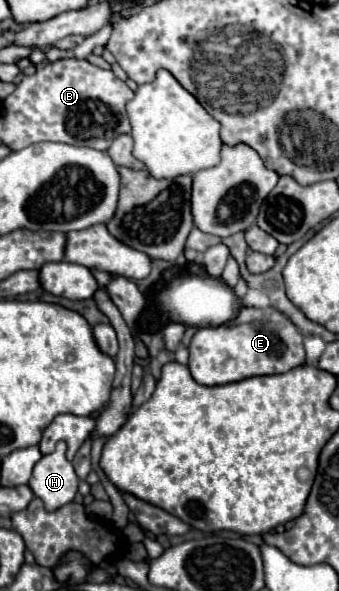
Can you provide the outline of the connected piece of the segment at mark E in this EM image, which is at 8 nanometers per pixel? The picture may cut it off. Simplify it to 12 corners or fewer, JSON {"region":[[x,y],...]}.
{"region":[[242,306],[198,328],[188,368],[204,386],[304,364],[302,332]]}

